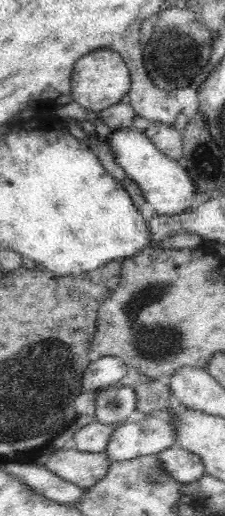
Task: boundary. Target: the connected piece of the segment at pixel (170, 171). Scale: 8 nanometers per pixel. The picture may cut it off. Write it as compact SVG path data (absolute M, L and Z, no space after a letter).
M135 128L116 129L106 140L110 152L122 166L125 176L140 188L148 212L173 217L194 210L203 202L204 198L195 191L194 181L185 167L158 151L145 132L139 132Z

